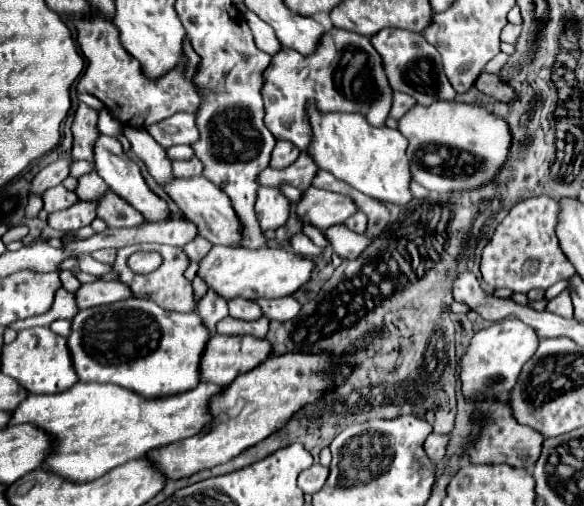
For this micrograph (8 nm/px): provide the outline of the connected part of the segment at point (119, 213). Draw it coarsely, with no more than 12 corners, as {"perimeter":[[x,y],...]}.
{"perimeter":[[113,191],[97,199],[107,227],[135,227],[143,215]]}

